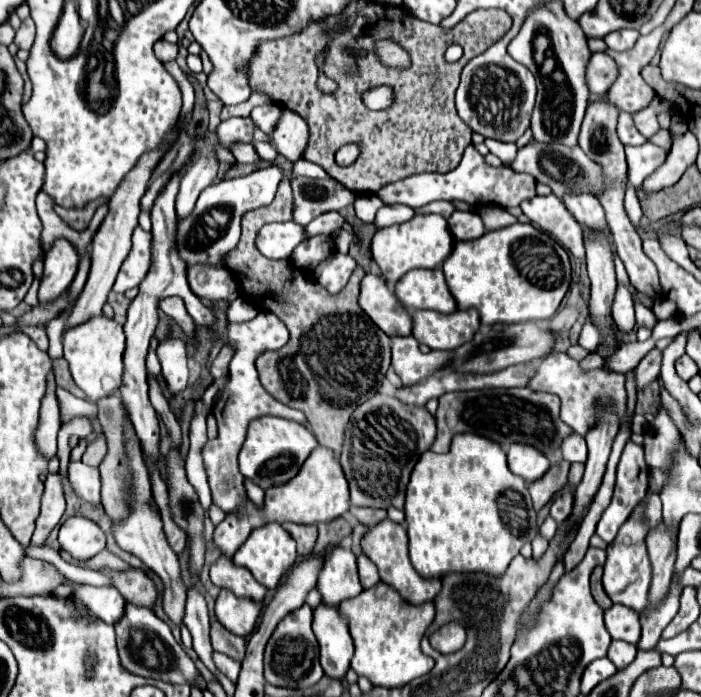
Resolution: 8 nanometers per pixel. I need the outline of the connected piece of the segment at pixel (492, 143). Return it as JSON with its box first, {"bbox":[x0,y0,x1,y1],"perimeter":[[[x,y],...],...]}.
{"bbox":[484,140,516,164],"perimeter":[[[484,140],[484,144],[488,146],[488,150],[494,154],[494,156],[498,156],[500,160],[502,160],[502,164],[510,164],[510,160],[512,158],[516,158],[516,144],[500,144],[500,142],[496,142],[496,140]]]}

